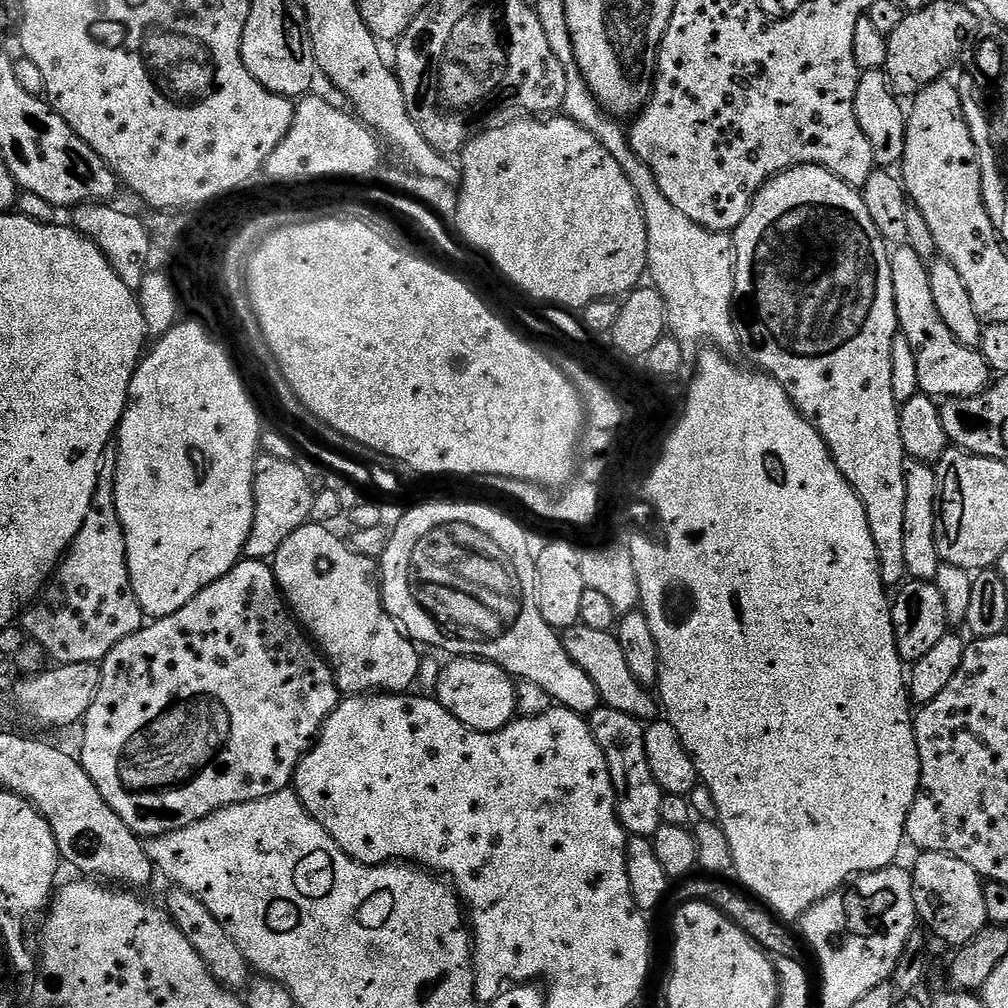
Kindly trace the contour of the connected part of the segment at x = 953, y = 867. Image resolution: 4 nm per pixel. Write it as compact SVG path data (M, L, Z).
M921 852L918 864L911 872L913 880L913 900L916 915L940 940L951 946L970 942L974 934L989 927L983 890L985 881L974 870L958 858L941 852Z

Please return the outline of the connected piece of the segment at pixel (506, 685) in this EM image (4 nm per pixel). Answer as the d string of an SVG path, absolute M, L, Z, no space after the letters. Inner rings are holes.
M461 656L447 661L440 669L440 677L434 689L435 699L458 722L473 732L497 732L512 723L517 715L516 685L513 677L491 660Z

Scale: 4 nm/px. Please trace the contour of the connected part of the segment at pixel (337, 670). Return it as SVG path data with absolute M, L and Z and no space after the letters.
M311 522L304 524L298 530L294 530L294 534L290 534L290 538L286 538L286 542L282 542L282 546L276 551L274 557L274 571L276 581L280 587L280 593L284 595L287 607L290 609L293 617L298 621L301 629L314 641L317 649L326 657L332 666L332 673L336 675L336 685L339 686L341 693L348 696L363 696L365 694L404 694L409 691L411 684L415 685L420 678L420 662L421 653L418 654L417 645L402 631L399 624L392 619L392 615L384 608L384 599L380 597L380 586L378 583L378 564L377 561L366 558L362 554L358 554L352 548L351 543L339 540L332 533L331 527L322 524L313 524Z

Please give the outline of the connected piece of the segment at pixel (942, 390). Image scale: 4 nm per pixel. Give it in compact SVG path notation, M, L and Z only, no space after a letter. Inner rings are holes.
M906 246L891 249L890 274L894 278L894 306L899 335L910 342L914 363L918 366L918 386L923 395L957 400L977 396L990 383L990 369L984 355L977 349L967 348L938 315L934 294L930 291L929 265L914 250Z

